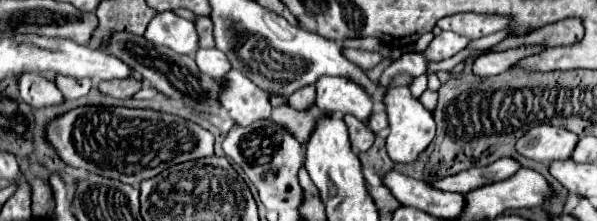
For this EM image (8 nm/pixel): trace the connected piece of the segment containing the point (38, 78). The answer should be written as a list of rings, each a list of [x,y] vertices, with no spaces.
[[[22,73],[16,79],[18,79],[20,97],[30,107],[50,107],[62,101],[62,93],[58,91],[56,83],[48,81],[38,73]]]

